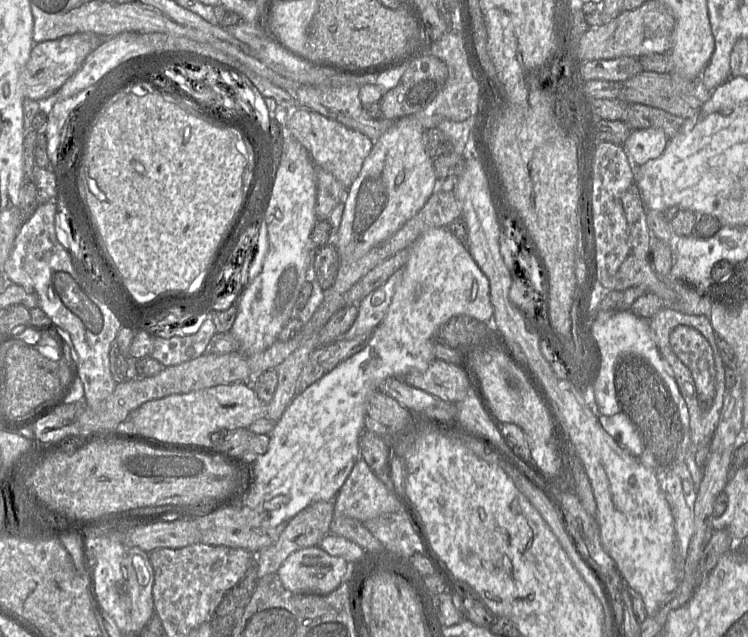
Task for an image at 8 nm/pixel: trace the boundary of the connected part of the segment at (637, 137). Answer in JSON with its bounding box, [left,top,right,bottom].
[623,128,669,166]

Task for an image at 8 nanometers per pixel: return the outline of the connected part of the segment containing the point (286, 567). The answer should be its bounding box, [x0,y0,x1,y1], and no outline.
[278,547,348,595]

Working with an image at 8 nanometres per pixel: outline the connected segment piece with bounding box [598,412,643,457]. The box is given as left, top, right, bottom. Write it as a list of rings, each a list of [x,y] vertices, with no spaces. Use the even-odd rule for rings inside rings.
[[[624,412],[606,416],[599,413],[598,419],[604,430],[611,435],[620,446],[638,457],[643,452],[640,435]]]

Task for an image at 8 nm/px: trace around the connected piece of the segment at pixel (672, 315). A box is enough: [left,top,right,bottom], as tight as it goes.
[648,307,726,442]

